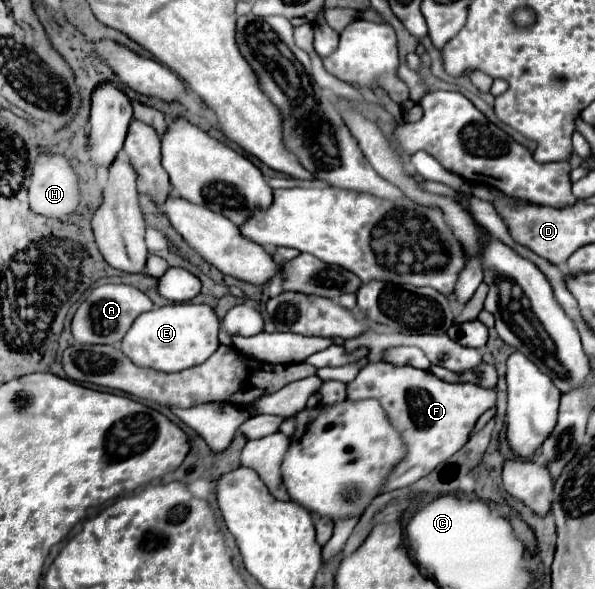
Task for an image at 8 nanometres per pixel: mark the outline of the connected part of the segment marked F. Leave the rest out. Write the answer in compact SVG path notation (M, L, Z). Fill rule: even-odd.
M387 362L367 364L357 374L357 378L347 384L347 398L377 398L407 444L407 456L391 472L383 488L385 492L405 488L417 482L419 478L435 470L441 462L451 458L469 440L469 432L473 430L477 418L483 412L495 408L495 390L481 388L471 382L443 382L427 370L417 370L411 366L393 366Z

